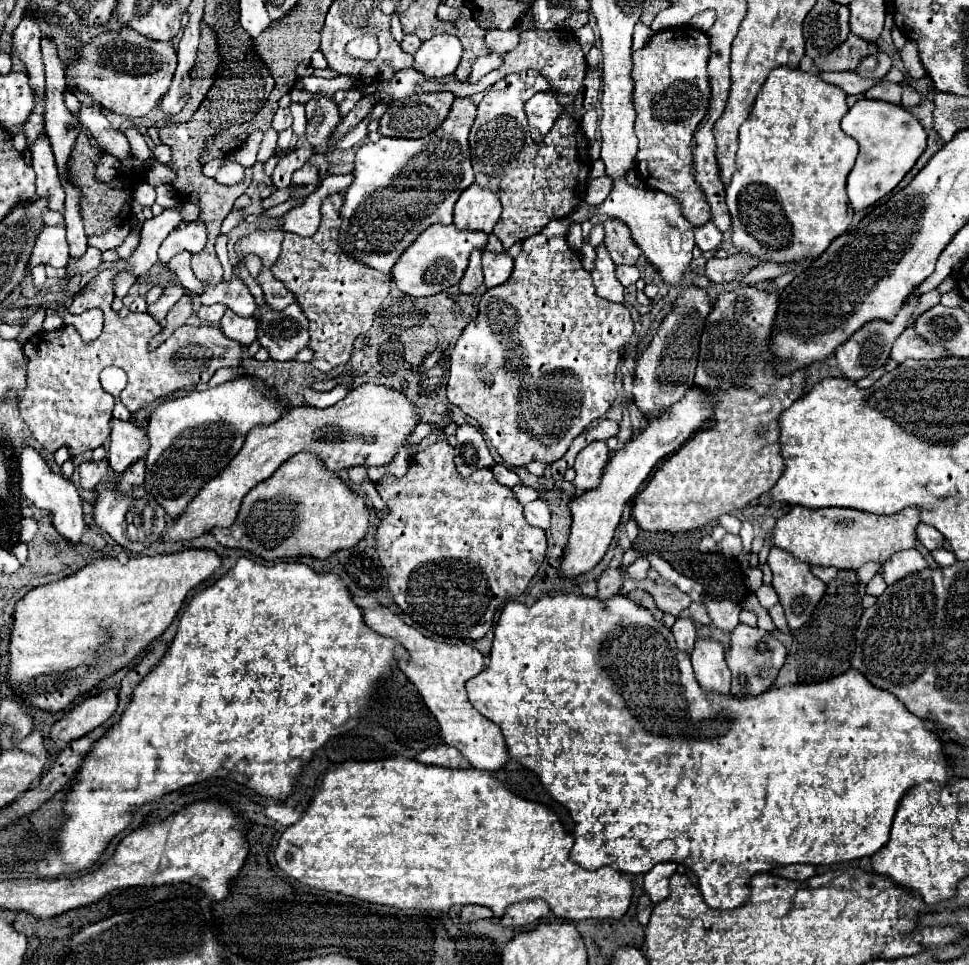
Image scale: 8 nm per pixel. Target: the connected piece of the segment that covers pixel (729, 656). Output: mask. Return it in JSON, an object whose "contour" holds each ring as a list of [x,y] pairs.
{"contour":[[[739,623],[731,633],[731,649],[725,653],[725,661],[733,673],[731,693],[739,699],[761,695],[763,691],[767,691],[773,685],[775,677],[779,675],[779,669],[783,667],[785,657],[787,657],[787,653],[785,653],[783,643],[779,639],[775,639],[769,631]]]}

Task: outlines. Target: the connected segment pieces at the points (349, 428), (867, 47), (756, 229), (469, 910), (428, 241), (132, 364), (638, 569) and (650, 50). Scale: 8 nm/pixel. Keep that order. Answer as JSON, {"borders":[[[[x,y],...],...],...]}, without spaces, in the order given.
{"borders":[[[[371,383],[349,391],[345,399],[325,409],[311,405],[291,407],[279,421],[267,427],[255,427],[247,433],[235,459],[219,473],[219,477],[211,479],[199,491],[185,513],[163,533],[163,539],[185,541],[203,535],[211,527],[231,527],[243,497],[255,485],[271,477],[281,463],[301,451],[313,453],[323,461],[325,469],[335,473],[355,465],[385,465],[393,459],[397,447],[405,443],[407,435],[417,425],[417,419],[417,407],[409,403],[401,391]]],[[[849,35],[847,41],[843,45],[839,45],[839,49],[833,49],[831,53],[817,57],[815,59],[815,67],[821,71],[851,71],[859,65],[859,61],[871,53],[877,51],[875,43],[867,43],[857,35]]],[[[777,67],[767,77],[765,85],[757,93],[757,99],[753,103],[751,115],[747,117],[747,121],[739,129],[737,169],[735,169],[735,175],[731,179],[731,185],[727,187],[727,207],[729,207],[729,215],[731,215],[731,235],[733,235],[733,245],[739,251],[751,253],[751,257],[759,257],[759,261],[775,261],[779,265],[799,263],[799,261],[809,261],[809,259],[819,257],[831,245],[831,241],[835,237],[839,237],[841,233],[847,231],[847,227],[851,223],[851,211],[849,211],[849,201],[847,201],[847,193],[845,193],[845,181],[847,181],[847,173],[853,169],[855,159],[857,159],[857,143],[855,143],[855,139],[845,135],[843,129],[841,129],[841,117],[845,117],[847,111],[849,111],[849,107],[845,103],[845,97],[847,95],[845,95],[845,91],[841,87],[825,83],[817,75],[803,73],[801,69]]],[[[465,905],[459,913],[461,921],[481,921],[481,919],[489,919],[493,917],[491,909],[487,907],[481,907],[481,905]]],[[[431,225],[425,229],[417,241],[399,257],[393,267],[393,281],[397,287],[411,297],[429,297],[445,291],[451,285],[457,285],[463,277],[469,255],[473,249],[485,249],[489,235],[475,231],[457,231],[455,225]]],[[[177,207],[165,209],[159,217],[147,219],[141,229],[141,241],[133,255],[121,261],[119,267],[101,267],[99,273],[87,283],[85,291],[73,299],[73,303],[69,305],[69,313],[73,315],[79,315],[89,307],[103,311],[105,325],[99,339],[95,339],[93,343],[81,343],[77,329],[65,325],[59,331],[43,331],[41,335],[37,333],[25,343],[23,349],[29,357],[27,387],[19,393],[19,411],[35,439],[47,451],[55,453],[65,445],[69,447],[71,457],[75,457],[87,449],[101,447],[107,441],[115,397],[105,393],[99,383],[99,373],[109,365],[117,365],[127,373],[127,387],[121,391],[119,401],[131,413],[135,413],[143,405],[177,389],[207,383],[211,375],[221,367],[237,367],[243,363],[243,347],[237,341],[225,337],[219,327],[211,325],[183,325],[165,343],[149,351],[149,341],[153,339],[153,335],[161,333],[163,327],[147,313],[129,313],[125,319],[119,319],[119,315],[111,309],[113,283],[117,275],[123,271],[137,271],[137,277],[147,273],[157,261],[159,245],[179,223],[183,223],[183,219]]],[[[637,559],[633,565],[627,567],[627,575],[635,581],[641,581],[641,579],[647,579],[647,571],[649,571],[649,563],[647,559]]],[[[687,27],[669,29],[655,33],[651,41],[633,53],[633,105],[637,111],[635,133],[639,139],[639,149],[635,155],[635,171],[641,183],[649,189],[657,189],[669,193],[681,201],[683,215],[691,221],[691,225],[703,225],[709,221],[709,209],[703,199],[701,189],[693,181],[693,165],[691,165],[691,139],[693,131],[703,119],[709,105],[709,81],[707,81],[707,59],[709,59],[709,37],[699,31]]]]}

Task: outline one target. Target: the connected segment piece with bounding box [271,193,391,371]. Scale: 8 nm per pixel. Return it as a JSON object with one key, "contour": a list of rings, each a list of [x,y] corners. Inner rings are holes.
{"contour":[[[329,195],[321,205],[321,225],[313,237],[299,237],[287,233],[283,249],[273,265],[271,273],[295,293],[299,307],[309,319],[309,347],[315,351],[313,365],[319,371],[331,371],[345,365],[353,353],[353,341],[357,335],[367,333],[373,325],[375,313],[383,299],[389,295],[391,277],[379,273],[347,255],[343,255],[337,243],[337,229],[341,225],[341,201],[343,195]]]}

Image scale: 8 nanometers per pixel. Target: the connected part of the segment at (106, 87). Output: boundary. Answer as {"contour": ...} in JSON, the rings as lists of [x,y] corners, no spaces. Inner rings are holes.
{"contour":[[[121,27],[93,37],[91,43],[79,43],[65,69],[65,81],[69,89],[87,93],[107,111],[141,117],[157,107],[159,99],[169,91],[175,67],[177,55],[173,41],[151,41],[135,33],[135,29]]]}

